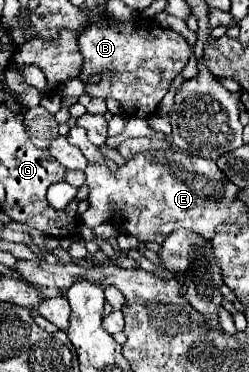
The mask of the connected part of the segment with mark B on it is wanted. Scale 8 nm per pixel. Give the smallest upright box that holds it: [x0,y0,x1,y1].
[78,16,194,118]

